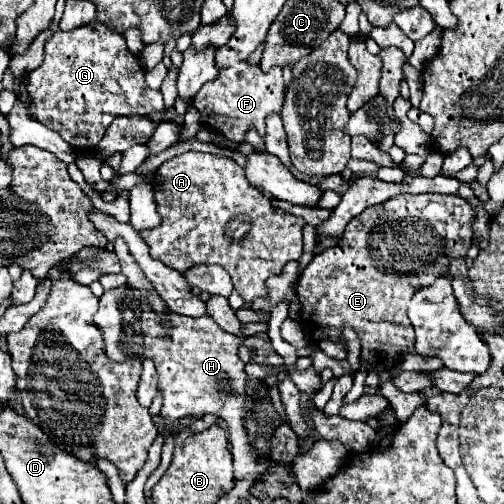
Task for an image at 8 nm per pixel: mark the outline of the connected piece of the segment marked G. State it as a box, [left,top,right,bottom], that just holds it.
[26,21,164,151]

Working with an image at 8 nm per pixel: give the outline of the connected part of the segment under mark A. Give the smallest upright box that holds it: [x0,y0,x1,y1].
[142,151,306,303]

